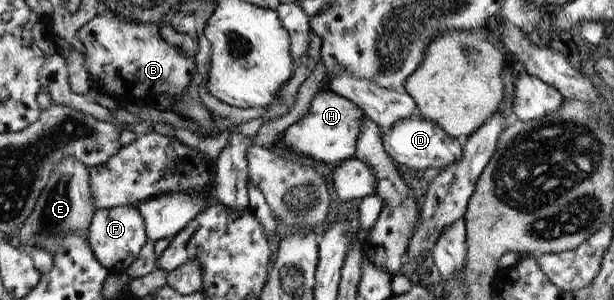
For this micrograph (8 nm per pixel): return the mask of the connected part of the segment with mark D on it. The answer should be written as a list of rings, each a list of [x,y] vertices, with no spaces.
[[[422,116],[399,120],[392,128],[385,130],[383,140],[384,150],[392,159],[416,171],[425,171],[428,168],[440,168],[441,172],[445,171],[451,165],[459,164],[464,154],[463,139],[446,134],[436,122]]]

